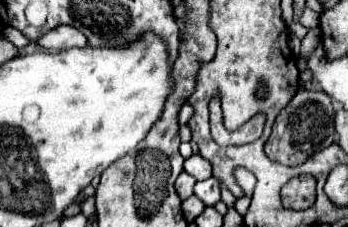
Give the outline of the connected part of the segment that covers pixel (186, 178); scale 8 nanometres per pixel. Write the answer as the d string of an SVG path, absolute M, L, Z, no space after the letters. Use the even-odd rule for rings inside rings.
M182 172L182 174L176 178L176 182L174 182L174 188L176 188L178 196L184 200L184 198L188 198L188 196L192 196L192 194L194 194L194 192L192 192L194 184L196 184L196 180L194 180L194 178L190 178L190 174Z

